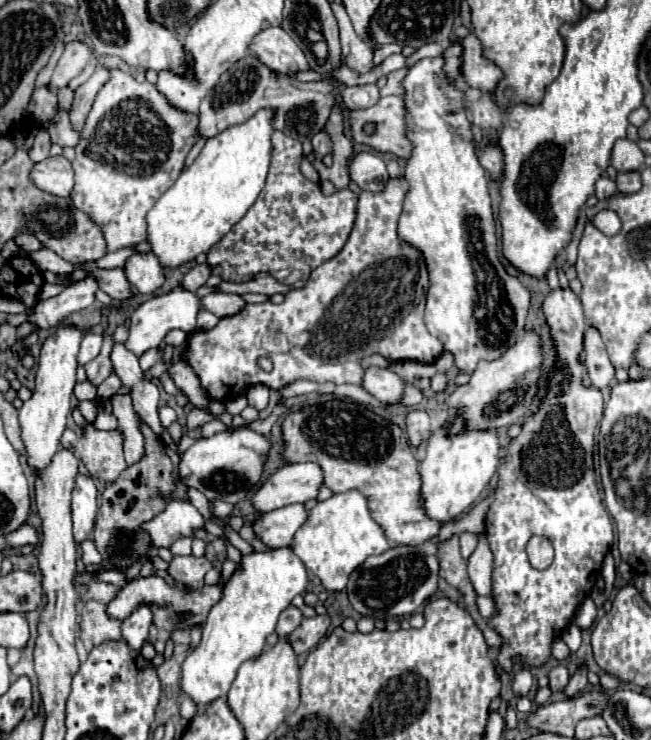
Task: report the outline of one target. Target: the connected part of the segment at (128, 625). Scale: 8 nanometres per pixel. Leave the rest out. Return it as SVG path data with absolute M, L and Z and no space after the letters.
M142 605L122 621L122 639L128 643L130 649L140 649L148 637L150 625L152 625L150 607Z

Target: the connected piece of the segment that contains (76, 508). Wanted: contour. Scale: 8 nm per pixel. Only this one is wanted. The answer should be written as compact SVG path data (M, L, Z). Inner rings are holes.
M78 475L76 487L72 493L72 519L74 519L74 539L76 543L82 543L90 537L98 513L98 501L96 501L96 485L90 477Z

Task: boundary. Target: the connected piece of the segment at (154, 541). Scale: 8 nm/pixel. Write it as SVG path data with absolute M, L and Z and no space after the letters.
M172 499L166 509L150 519L148 523L142 523L142 531L150 535L150 547L170 547L180 537L190 537L192 533L198 533L204 529L204 517L198 513L198 509L186 501Z

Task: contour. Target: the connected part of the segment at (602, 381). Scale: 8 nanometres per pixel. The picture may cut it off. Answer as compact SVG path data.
M588 329L584 335L584 363L594 387L604 389L614 381L614 367L608 359L606 347L596 329Z

